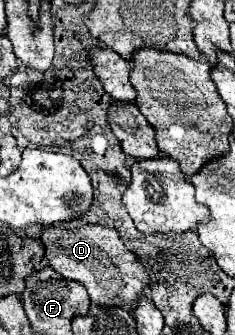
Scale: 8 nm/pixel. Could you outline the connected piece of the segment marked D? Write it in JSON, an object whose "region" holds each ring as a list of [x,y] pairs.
{"region":[[[84,225],[78,229],[58,229],[48,227],[40,237],[46,259],[54,271],[58,271],[66,279],[104,279],[104,303],[112,303],[112,307],[124,307],[134,311],[138,305],[138,297],[146,295],[150,289],[148,271],[138,263],[136,255],[126,249],[120,235],[112,227],[102,225]]]}

